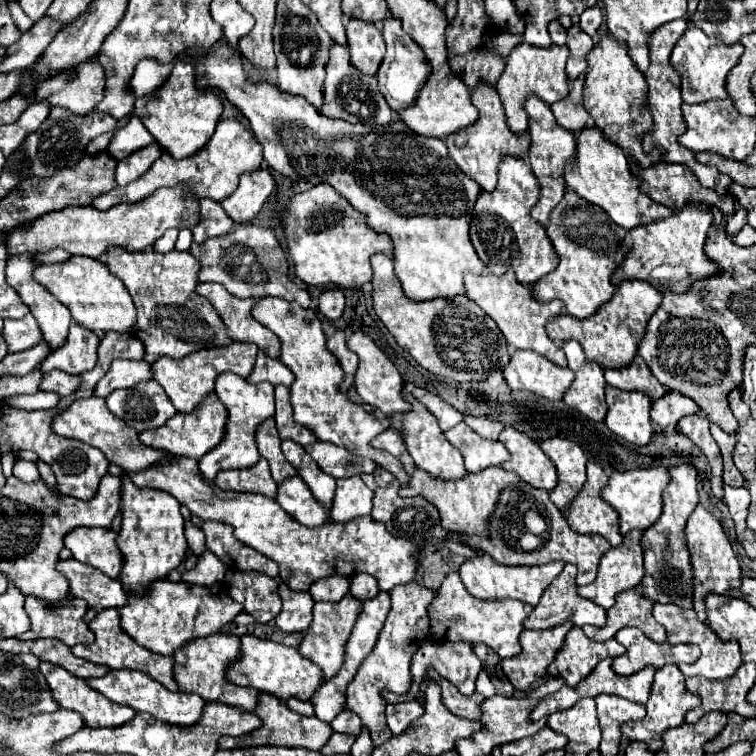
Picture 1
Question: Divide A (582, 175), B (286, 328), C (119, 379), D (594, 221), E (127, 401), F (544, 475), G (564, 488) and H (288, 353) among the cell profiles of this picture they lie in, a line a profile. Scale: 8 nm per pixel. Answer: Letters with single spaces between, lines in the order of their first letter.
A
B H
C
D
E
F
G

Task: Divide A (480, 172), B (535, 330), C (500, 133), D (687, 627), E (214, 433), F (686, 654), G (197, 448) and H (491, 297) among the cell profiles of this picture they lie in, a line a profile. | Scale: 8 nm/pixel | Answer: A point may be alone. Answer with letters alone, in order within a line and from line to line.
A C
B H
D
E G
F

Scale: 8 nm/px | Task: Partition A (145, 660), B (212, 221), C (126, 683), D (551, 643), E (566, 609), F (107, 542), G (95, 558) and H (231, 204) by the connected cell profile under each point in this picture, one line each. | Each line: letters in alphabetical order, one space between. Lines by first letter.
A
B
C
D
E
F G
H

